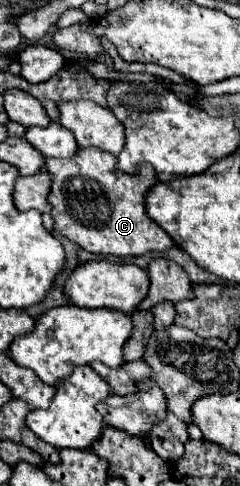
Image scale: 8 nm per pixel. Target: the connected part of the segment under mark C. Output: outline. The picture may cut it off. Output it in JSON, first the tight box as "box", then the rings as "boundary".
{"box":[45,148,173,256],"boundary":[[[79,148],[73,158],[45,158],[45,172],[51,174],[51,192],[47,196],[53,206],[51,218],[55,220],[53,230],[69,238],[87,252],[113,254],[113,256],[143,256],[147,252],[165,252],[173,246],[171,236],[163,232],[147,214],[145,214],[145,194],[151,184],[157,182],[151,164],[139,164],[137,174],[125,174],[115,168],[115,156],[99,148]]]}

